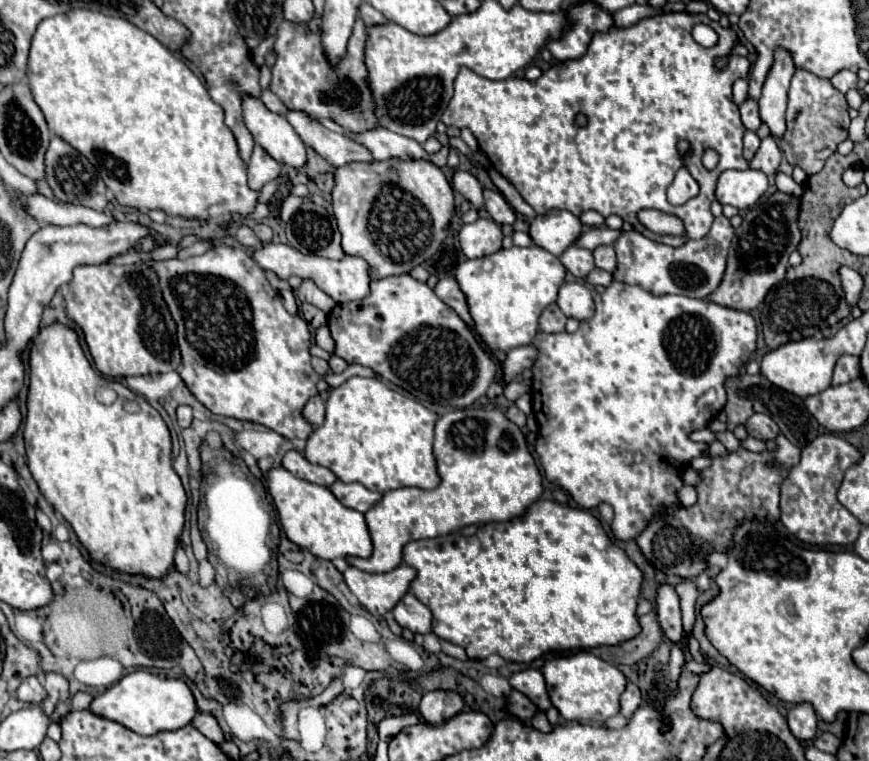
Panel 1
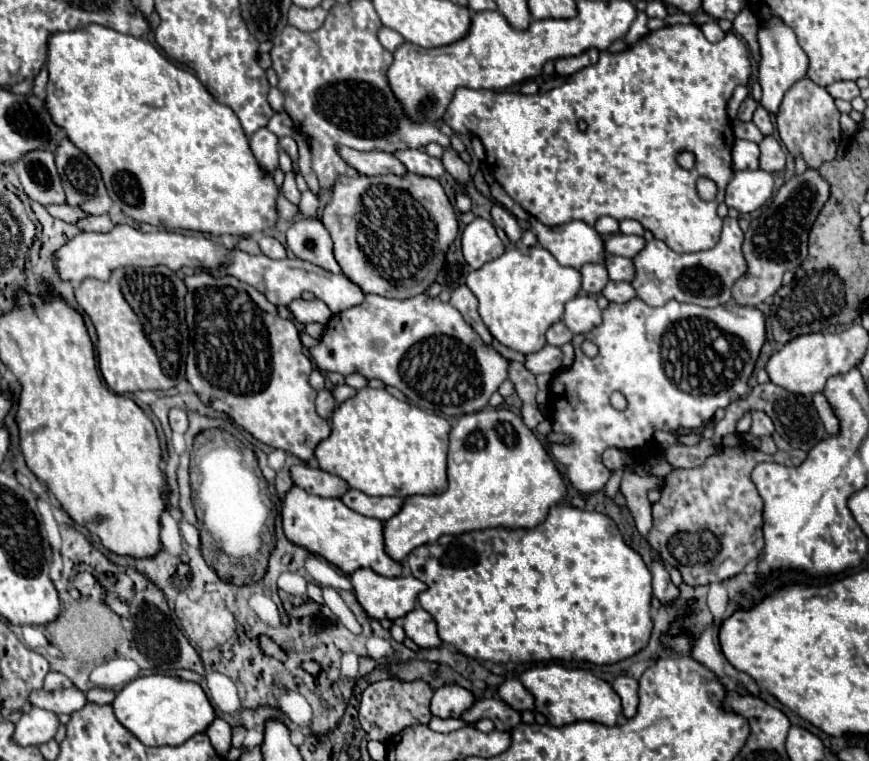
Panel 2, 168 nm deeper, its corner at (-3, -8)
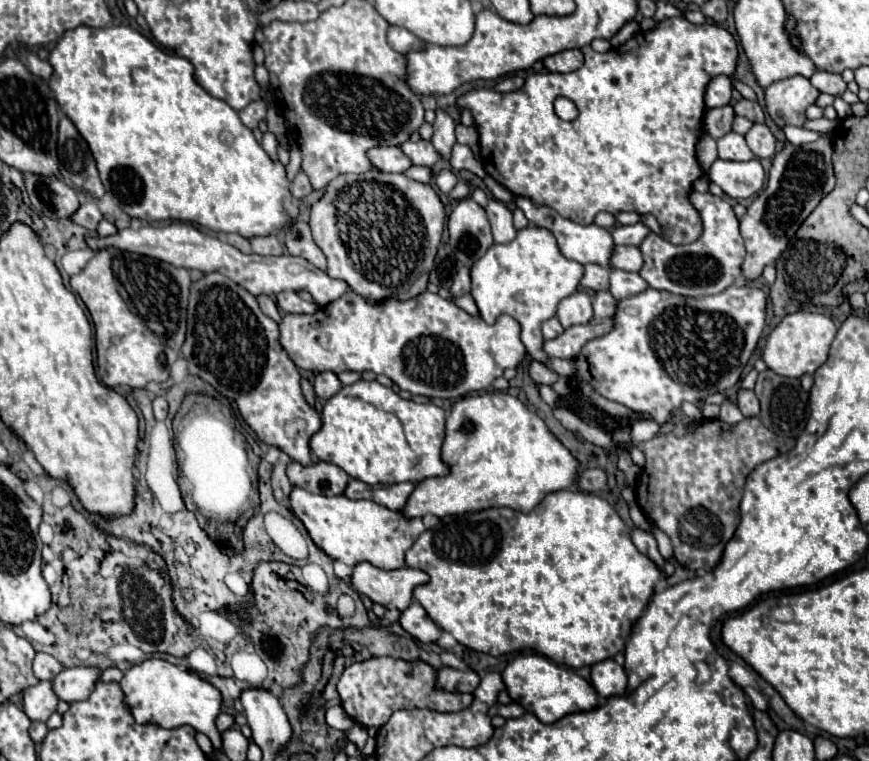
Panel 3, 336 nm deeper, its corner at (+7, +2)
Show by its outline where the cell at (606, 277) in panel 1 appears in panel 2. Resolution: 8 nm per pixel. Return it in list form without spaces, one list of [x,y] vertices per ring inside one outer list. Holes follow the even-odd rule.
[[[610,281],[610,283],[602,289],[602,295],[604,295],[608,301],[614,301],[614,303],[626,303],[628,299],[636,297],[636,291],[632,291],[632,285],[630,285],[630,283]]]

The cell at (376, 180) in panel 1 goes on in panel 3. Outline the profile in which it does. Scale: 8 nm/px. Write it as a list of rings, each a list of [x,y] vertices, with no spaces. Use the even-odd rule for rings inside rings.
[[[372,169],[362,175],[340,175],[326,187],[324,197],[312,205],[310,229],[316,245],[328,259],[326,273],[342,279],[348,287],[366,301],[398,299],[408,301],[426,291],[428,273],[434,269],[434,257],[444,229],[444,205],[430,185],[410,181],[406,175],[382,173]]]

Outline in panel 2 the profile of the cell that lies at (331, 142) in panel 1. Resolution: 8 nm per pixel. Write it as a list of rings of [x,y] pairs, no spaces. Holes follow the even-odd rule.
[[[338,147],[340,157],[362,175],[404,175],[406,167],[392,155],[384,151],[356,151],[352,147]]]

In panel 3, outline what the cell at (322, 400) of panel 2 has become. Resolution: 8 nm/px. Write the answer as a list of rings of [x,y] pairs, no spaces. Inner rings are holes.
[[[324,371],[324,373],[318,373],[316,379],[314,379],[314,391],[320,399],[330,399],[332,395],[336,395],[338,391],[342,389],[342,383],[338,381],[336,373],[332,371]]]

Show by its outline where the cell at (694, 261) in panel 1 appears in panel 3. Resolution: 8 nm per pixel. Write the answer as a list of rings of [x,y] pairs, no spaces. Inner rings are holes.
[[[690,191],[688,195],[694,209],[702,219],[702,235],[688,245],[674,245],[656,233],[650,233],[646,241],[640,245],[644,255],[644,267],[640,275],[648,281],[650,287],[670,291],[676,295],[700,297],[700,295],[716,295],[726,287],[742,281],[742,261],[744,261],[744,243],[738,231],[738,217],[734,215],[728,201],[712,195],[710,191],[698,193]]]

